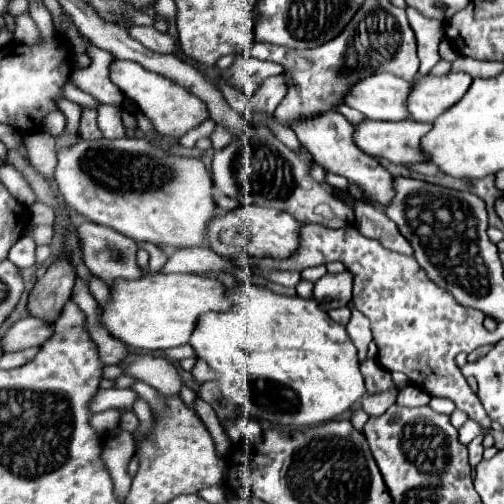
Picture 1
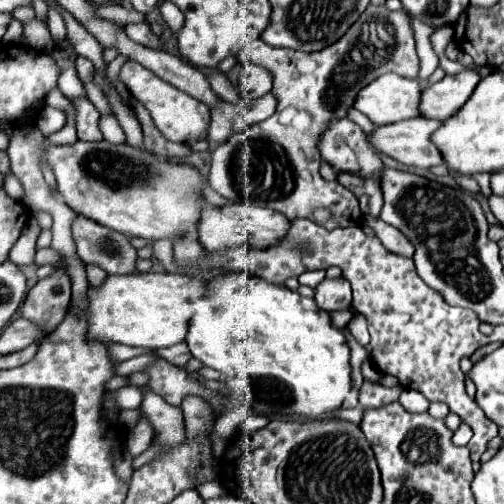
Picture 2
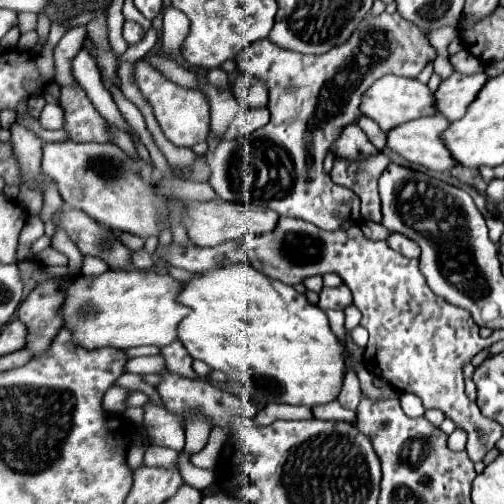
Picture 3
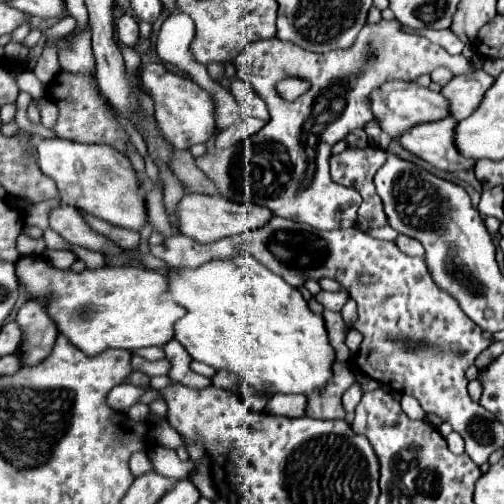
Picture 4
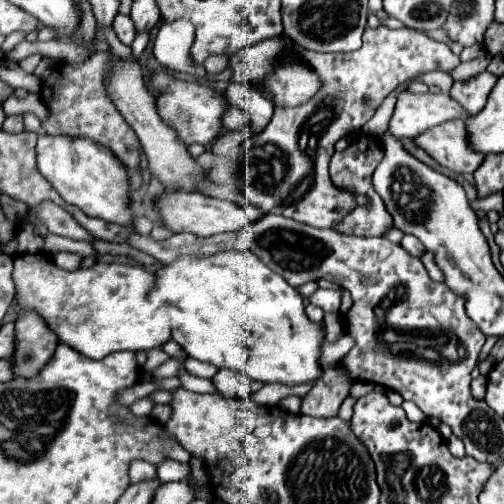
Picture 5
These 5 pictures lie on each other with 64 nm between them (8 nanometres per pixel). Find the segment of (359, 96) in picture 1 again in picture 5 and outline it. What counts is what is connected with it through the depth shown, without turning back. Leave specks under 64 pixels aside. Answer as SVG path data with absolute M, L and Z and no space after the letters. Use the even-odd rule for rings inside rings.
M404 88L394 106L394 114L388 124L388 132L400 140L412 138L418 132L432 128L440 122L454 120L454 118L468 118L460 104L456 104L448 94L414 94L408 88Z

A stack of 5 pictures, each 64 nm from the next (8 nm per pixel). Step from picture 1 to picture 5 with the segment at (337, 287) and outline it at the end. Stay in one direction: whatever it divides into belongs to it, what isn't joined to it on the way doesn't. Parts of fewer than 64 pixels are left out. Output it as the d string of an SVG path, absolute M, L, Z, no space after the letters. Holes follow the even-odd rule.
M316 290L310 296L310 302L320 306L324 312L340 312L340 304L342 304L342 296L336 290Z

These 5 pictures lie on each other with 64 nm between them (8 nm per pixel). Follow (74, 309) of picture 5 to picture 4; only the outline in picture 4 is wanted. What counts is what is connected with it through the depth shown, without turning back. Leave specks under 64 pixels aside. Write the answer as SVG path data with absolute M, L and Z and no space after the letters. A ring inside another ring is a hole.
M26 256L16 262L16 276L30 296L48 298L48 314L56 320L58 330L88 356L108 348L164 346L174 338L176 320L186 314L182 306L164 298L168 276L144 266L104 266L100 270L68 272L36 256Z

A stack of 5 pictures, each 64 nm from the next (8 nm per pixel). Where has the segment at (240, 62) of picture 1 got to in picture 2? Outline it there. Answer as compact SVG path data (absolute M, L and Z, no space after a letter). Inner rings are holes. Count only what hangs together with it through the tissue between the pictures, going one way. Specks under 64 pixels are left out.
M240 64L238 78L244 100L256 100L272 88L272 72L256 64Z

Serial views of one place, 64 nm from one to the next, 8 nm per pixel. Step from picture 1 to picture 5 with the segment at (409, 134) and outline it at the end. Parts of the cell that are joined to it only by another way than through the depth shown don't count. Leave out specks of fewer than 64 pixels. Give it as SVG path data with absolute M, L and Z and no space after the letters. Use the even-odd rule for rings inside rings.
M448 120L436 128L428 128L420 132L414 142L440 166L450 168L452 172L474 172L484 160L478 152L470 152L468 142L464 140L462 120Z

